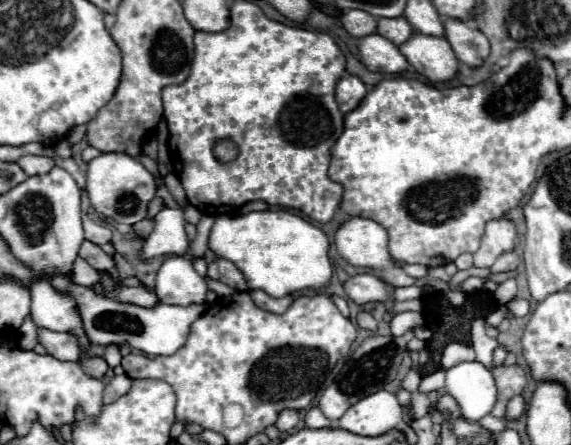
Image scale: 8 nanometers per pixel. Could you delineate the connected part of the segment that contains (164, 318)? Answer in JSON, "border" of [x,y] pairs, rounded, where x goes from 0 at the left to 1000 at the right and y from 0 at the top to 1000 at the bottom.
{"border":[[[93,625],[93,643],[100,652],[121,656],[135,683],[138,706],[145,715],[145,737],[152,760],[170,778],[226,778],[233,787],[243,787],[257,800],[299,800],[306,796],[331,755],[335,728],[359,701],[363,688],[296,688],[296,683],[271,683],[268,692],[250,692],[236,683],[215,683],[205,674],[194,674],[180,661],[170,661],[163,647],[149,647],[128,634],[117,634],[110,625]]]}

